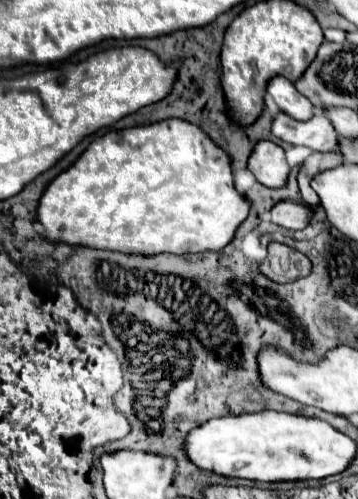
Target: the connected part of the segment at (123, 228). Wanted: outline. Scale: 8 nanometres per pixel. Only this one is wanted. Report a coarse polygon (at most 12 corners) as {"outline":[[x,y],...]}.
{"outline":[[183,119],[109,131],[43,191],[41,237],[221,251],[249,213]]}

